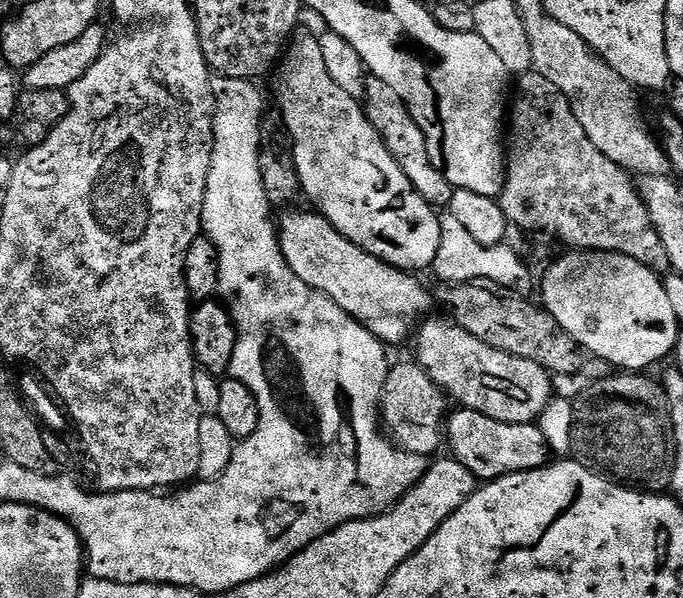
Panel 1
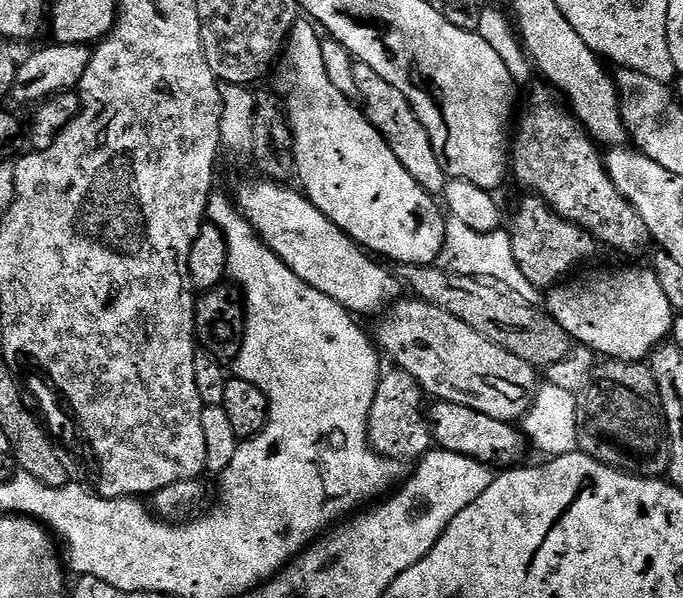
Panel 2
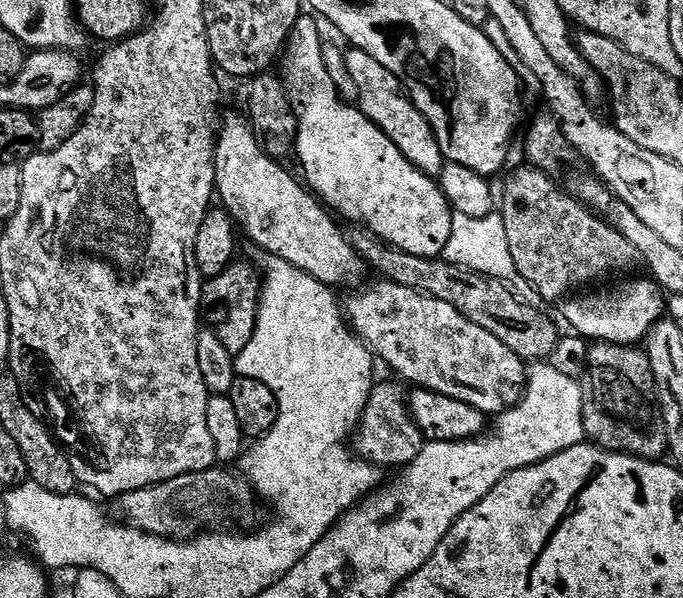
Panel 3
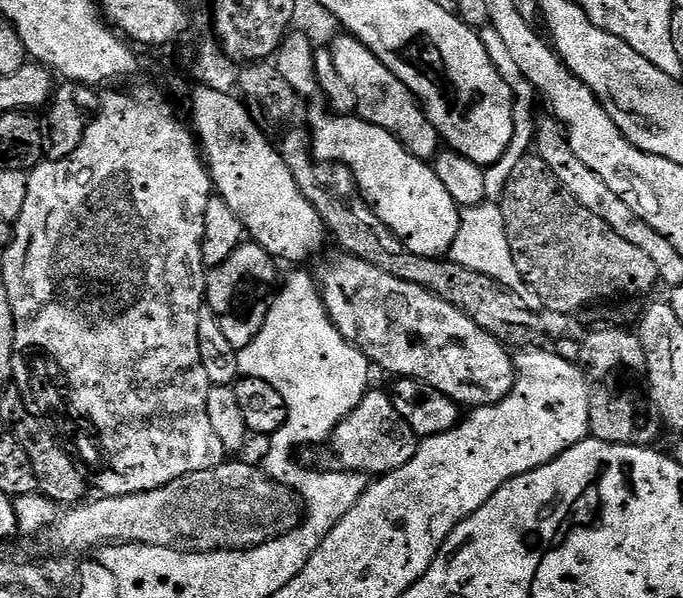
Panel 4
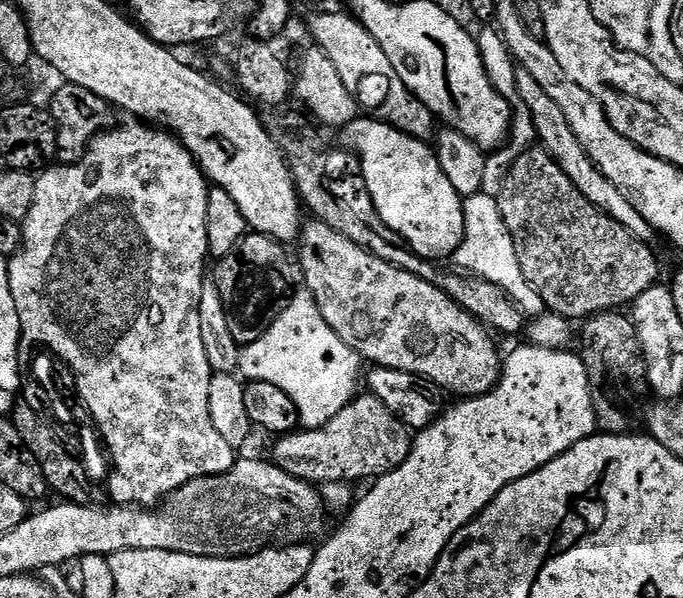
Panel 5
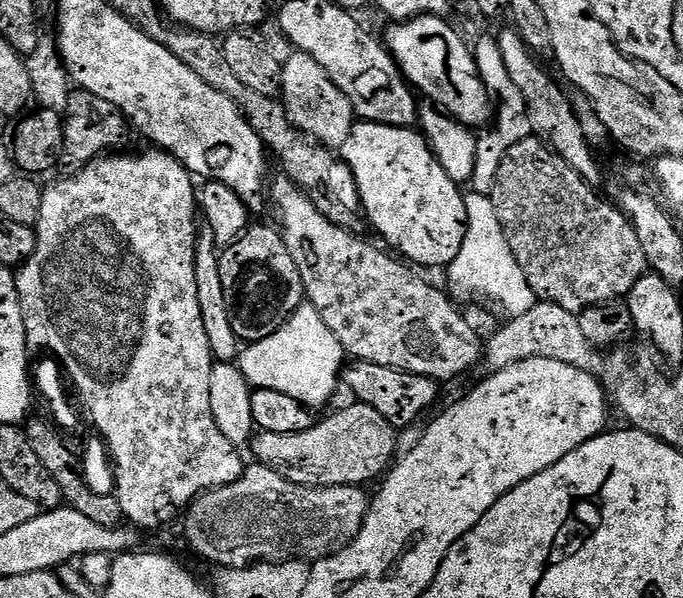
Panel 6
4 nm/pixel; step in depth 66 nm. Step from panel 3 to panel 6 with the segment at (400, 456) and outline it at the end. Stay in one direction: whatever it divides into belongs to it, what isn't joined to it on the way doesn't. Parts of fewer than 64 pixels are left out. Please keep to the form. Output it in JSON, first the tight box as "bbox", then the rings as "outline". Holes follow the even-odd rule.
{"bbox":[251,402,398,488],"outline":[[[352,402],[349,408],[338,409],[333,416],[328,416],[325,420],[317,419],[312,427],[301,432],[270,434],[257,431],[251,441],[251,448],[256,455],[253,456],[255,463],[266,466],[282,474],[282,478],[307,488],[333,488],[347,484],[368,486],[371,480],[379,481],[381,476],[389,471],[398,452],[398,432],[390,422],[386,422],[386,418],[382,418],[382,414],[378,414],[378,410],[359,402]]]}

